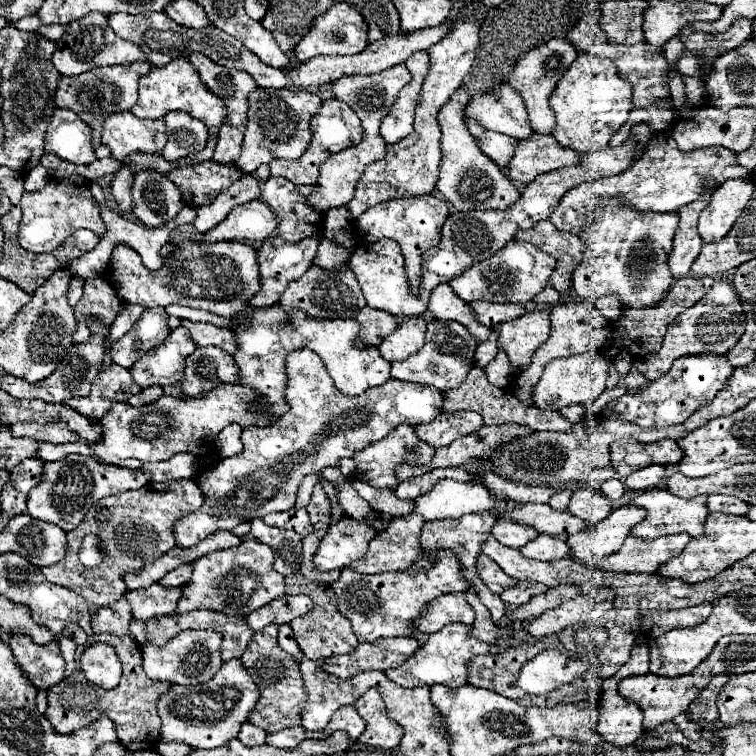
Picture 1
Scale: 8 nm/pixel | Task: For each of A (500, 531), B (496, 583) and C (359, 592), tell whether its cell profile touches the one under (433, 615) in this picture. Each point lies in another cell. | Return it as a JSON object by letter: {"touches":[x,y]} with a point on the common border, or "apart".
{"A":"apart","B":"apart","C":{"touches":[428,605]}}

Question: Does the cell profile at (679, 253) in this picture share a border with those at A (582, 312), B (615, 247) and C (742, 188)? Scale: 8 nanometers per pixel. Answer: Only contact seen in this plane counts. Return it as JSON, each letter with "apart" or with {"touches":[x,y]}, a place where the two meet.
{"A":"apart","B":{"touches":[672,247]},"C":{"touches":[698,221]}}

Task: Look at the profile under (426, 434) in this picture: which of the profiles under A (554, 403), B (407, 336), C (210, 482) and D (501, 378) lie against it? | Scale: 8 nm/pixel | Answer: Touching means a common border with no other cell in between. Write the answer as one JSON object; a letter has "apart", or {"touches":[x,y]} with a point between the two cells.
{"A":"apart","B":"apart","C":{"touches":[430,421]},"D":"apart"}

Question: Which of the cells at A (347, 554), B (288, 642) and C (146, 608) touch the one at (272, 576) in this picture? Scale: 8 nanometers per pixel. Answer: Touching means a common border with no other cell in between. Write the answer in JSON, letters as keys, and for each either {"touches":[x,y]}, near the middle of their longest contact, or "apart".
{"A":"apart","B":"apart","C":{"touches":[179,600]}}

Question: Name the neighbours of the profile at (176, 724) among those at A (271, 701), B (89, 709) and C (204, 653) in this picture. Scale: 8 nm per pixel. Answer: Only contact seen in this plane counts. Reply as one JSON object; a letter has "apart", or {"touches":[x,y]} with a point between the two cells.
{"A":{"touches":[257,700]},"B":{"touches":[158,713]},"C":{"touches":[202,683]}}

